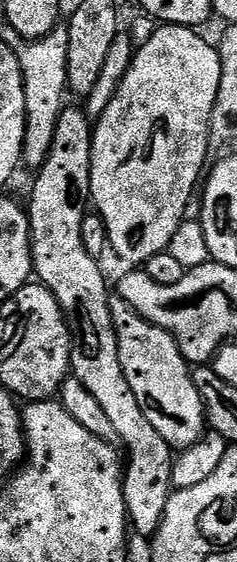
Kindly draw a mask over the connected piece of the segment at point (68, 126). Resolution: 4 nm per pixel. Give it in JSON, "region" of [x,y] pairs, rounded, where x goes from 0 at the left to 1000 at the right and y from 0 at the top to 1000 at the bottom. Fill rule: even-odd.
{"region":[[[266,192],[245,206],[236,233],[219,240],[219,262],[203,269],[203,283],[156,302],[143,322],[143,338],[127,343],[127,365],[118,363],[118,384],[127,390],[127,452],[143,456],[139,491],[236,532],[236,539],[262,548],[262,559],[278,564],[278,575],[304,594],[308,619],[295,623],[295,655],[304,669],[338,674],[371,696],[439,724],[473,760],[489,760],[489,774],[502,786],[532,790],[527,811],[540,819],[523,827],[515,851],[515,872],[523,874],[523,895],[532,897],[532,918],[553,943],[565,941],[591,954],[616,959],[646,957],[667,947],[675,931],[692,923],[692,909],[709,902],[709,888],[726,875],[722,856],[730,852],[730,827],[738,808],[717,790],[608,746],[608,731],[574,717],[574,703],[557,703],[557,689],[540,689],[540,674],[523,674],[523,660],[506,653],[506,625],[489,589],[464,559],[468,523],[447,521],[447,493],[430,488],[418,459],[371,454],[354,447],[354,423],[338,418],[338,404],[371,383],[371,359],[380,347],[380,306],[388,304],[388,254],[397,233],[384,210],[359,192]]]}

